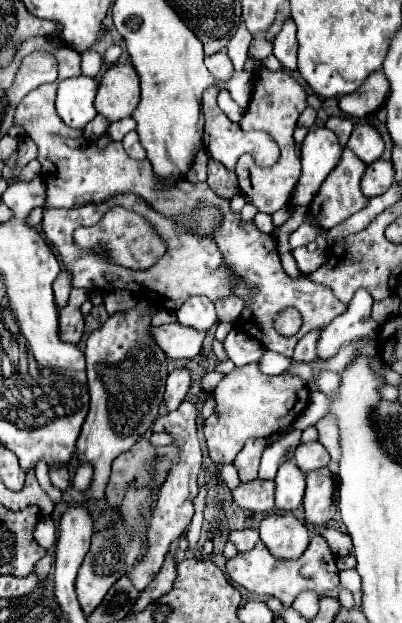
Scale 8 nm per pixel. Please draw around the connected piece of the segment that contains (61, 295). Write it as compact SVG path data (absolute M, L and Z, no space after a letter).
M63 270L55 284L53 284L53 290L55 290L55 300L57 300L57 306L63 308L63 304L67 304L67 298L69 298L69 292L71 292L73 284L71 284L71 272L69 270Z

